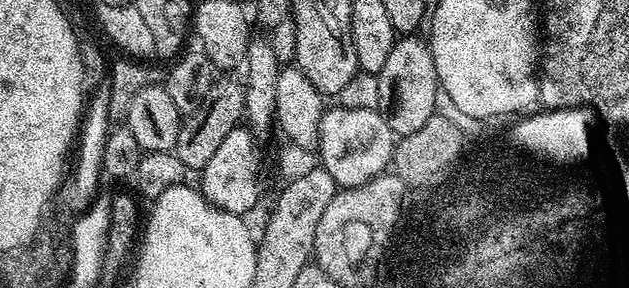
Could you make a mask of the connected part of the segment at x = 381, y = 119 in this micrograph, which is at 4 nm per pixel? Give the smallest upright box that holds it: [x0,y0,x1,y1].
[317,104,396,188]

